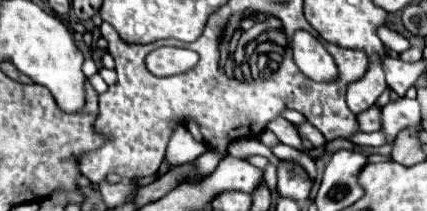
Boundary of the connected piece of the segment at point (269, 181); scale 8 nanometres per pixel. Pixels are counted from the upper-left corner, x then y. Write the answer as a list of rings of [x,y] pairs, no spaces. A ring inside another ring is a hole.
[[[269,163],[265,169],[263,169],[264,181],[268,188],[273,192],[277,193],[277,169],[276,167]]]

